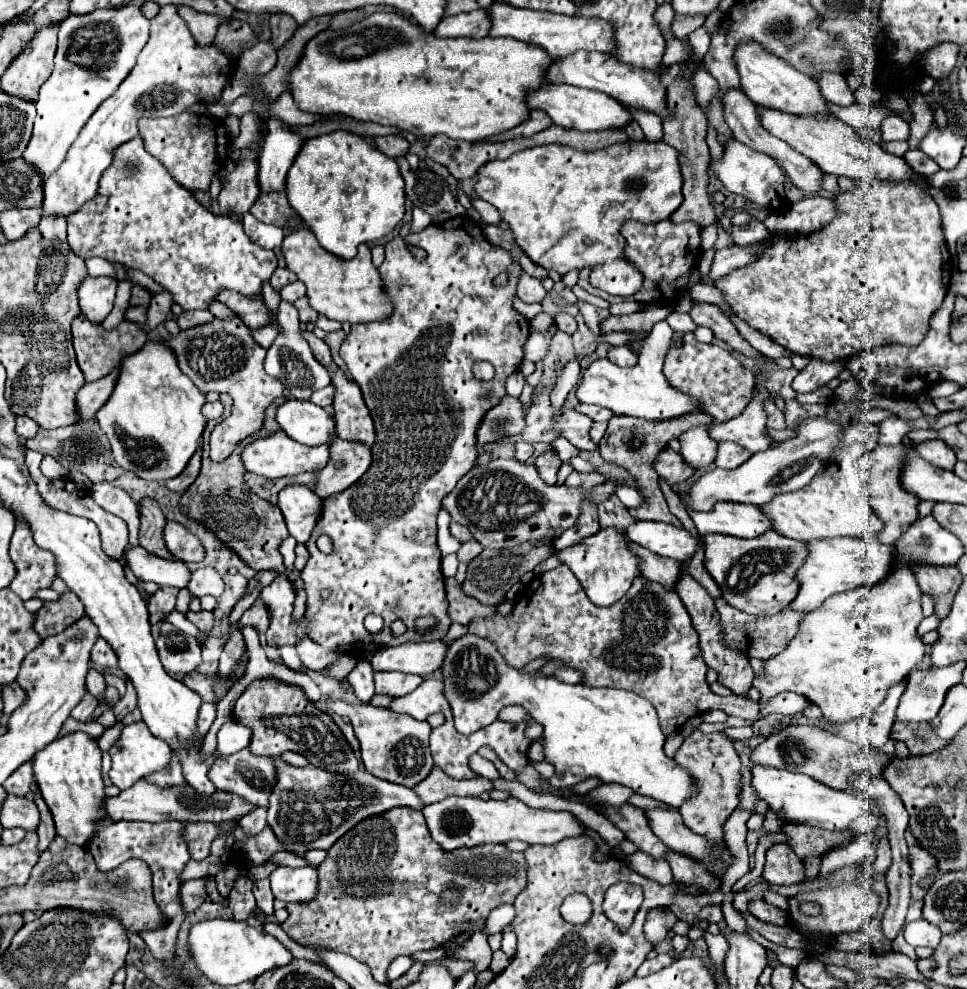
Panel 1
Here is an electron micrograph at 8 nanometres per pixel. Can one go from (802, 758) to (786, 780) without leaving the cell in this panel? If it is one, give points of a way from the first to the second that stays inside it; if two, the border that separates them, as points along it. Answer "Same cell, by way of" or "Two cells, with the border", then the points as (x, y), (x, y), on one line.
Two cells, with the border (754, 764), (777, 767), (778, 769), (786, 768), (788, 771), (805, 773), (812, 777), (812, 779), (817, 779), (820, 783), (825, 783), (831, 787)

